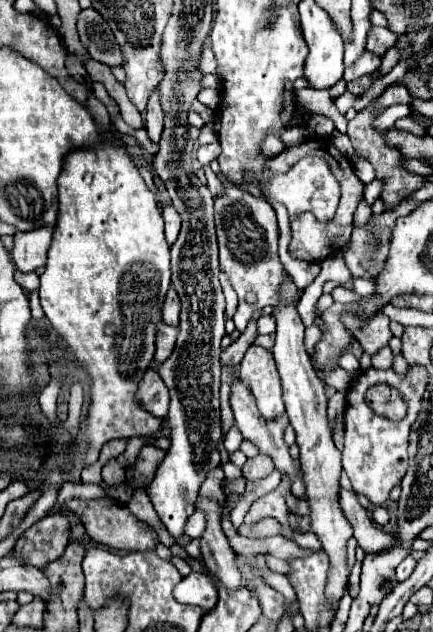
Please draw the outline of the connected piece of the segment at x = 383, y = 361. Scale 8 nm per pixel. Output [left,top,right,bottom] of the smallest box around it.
[373,347,393,369]

